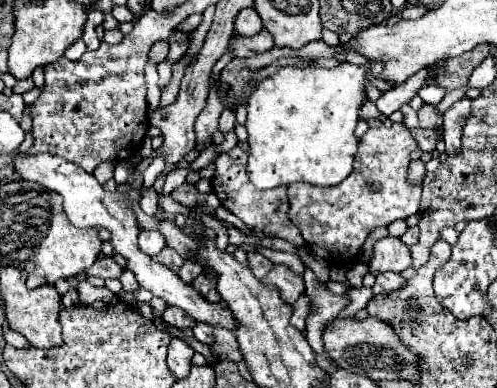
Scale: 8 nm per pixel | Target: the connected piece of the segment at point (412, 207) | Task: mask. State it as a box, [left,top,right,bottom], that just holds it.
[289,123,421,265]

